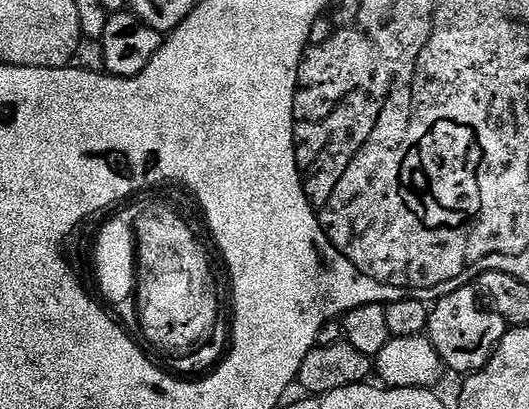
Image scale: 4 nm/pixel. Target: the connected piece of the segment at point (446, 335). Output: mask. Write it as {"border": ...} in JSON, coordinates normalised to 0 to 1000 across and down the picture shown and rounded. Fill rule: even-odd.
{"border":[[[885,699],[820,736],[803,819],[837,878],[839,902],[853,907],[854,900],[860,910],[888,914],[907,910],[924,888],[930,861],[947,836],[947,826],[955,826],[960,800],[955,778],[915,748],[907,716],[896,702]]]}

